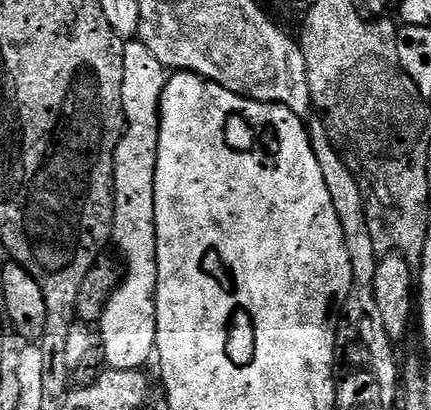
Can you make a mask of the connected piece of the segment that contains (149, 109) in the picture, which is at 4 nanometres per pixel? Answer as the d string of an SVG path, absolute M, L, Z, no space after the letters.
M145 44L124 45L122 106L124 136L116 147L114 186L116 213L112 223L114 248L124 255L122 275L98 325L98 340L104 344L104 360L113 372L140 370L156 350L156 223L154 222L154 174L158 166L160 99L164 93L166 70Z

